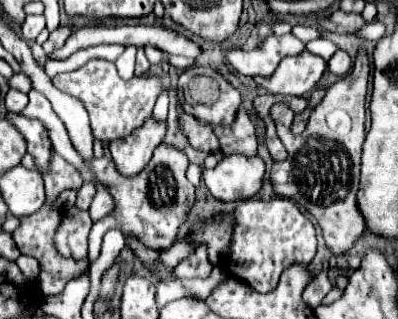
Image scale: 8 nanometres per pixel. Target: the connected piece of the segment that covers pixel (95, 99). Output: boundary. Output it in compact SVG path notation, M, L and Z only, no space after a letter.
M89 60L79 70L55 76L53 84L59 90L79 98L87 106L93 136L99 140L105 140L105 142L127 136L135 128L139 128L145 122L145 118L153 112L155 100L163 90L161 80L153 78L153 76L143 76L143 78L135 76L129 82L121 80L117 70L115 70L115 64L107 62L107 60Z

